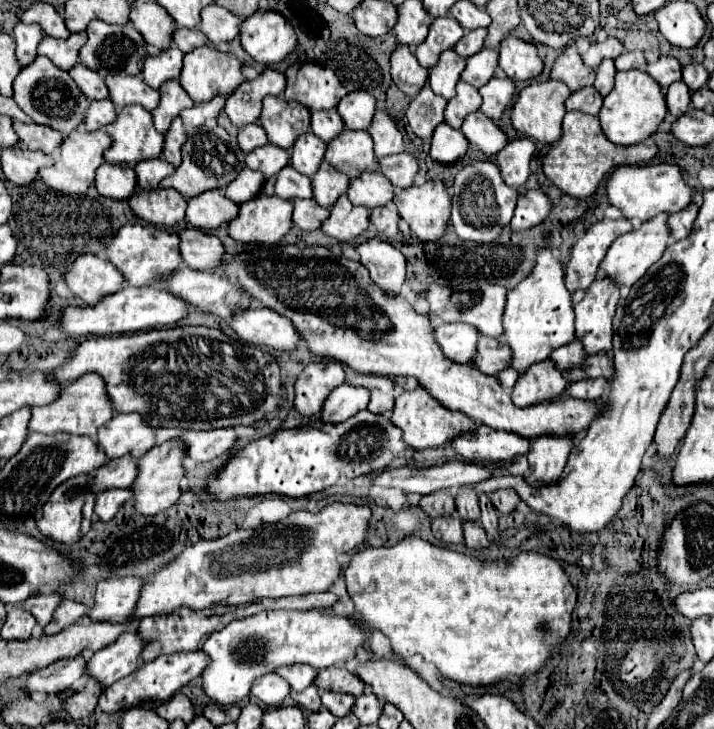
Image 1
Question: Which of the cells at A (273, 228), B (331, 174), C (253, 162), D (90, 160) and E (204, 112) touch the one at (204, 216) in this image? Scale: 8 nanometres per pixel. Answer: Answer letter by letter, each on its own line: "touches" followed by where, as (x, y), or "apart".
A: touches (233, 216)
B: apart
C: apart
D: apart
E: apart

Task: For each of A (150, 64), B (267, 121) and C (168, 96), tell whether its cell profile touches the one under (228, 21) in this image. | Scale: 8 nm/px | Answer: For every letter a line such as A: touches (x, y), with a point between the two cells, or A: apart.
A: apart
B: apart
C: apart

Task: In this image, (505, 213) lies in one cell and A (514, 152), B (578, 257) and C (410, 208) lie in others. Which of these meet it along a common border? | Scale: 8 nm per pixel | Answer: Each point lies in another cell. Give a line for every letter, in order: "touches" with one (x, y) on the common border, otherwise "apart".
A: touches (501, 176)
B: apart
C: touches (450, 205)

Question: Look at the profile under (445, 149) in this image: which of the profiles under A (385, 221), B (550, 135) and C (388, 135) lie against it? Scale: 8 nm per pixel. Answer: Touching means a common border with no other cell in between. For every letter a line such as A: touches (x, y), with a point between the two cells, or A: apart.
A: apart
B: apart
C: apart

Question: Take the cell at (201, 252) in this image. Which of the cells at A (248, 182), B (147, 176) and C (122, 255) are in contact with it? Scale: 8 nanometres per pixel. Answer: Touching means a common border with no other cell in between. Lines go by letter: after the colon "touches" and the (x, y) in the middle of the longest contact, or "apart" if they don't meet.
A: apart
B: apart
C: touches (178, 247)

